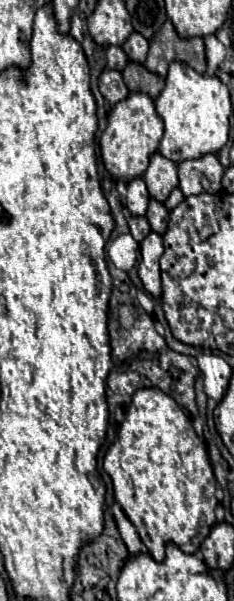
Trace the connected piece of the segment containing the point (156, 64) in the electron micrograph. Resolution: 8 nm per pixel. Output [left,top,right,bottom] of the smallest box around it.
[146,21,206,77]

